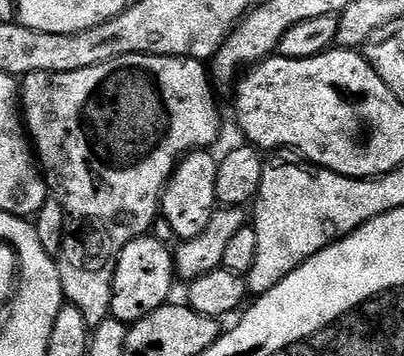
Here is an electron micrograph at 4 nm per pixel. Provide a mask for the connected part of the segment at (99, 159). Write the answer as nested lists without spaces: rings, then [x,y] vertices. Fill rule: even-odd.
[[[130,54],[119,56],[113,60],[102,62],[98,66],[86,66],[86,70],[70,70],[69,72],[31,72],[23,77],[18,99],[22,105],[22,119],[26,131],[34,145],[42,175],[50,189],[51,195],[64,207],[68,226],[64,229],[64,241],[58,253],[60,281],[67,303],[78,306],[79,312],[86,318],[89,329],[94,329],[112,316],[112,291],[114,290],[114,274],[118,266],[118,258],[122,250],[137,236],[151,233],[152,224],[161,215],[160,198],[172,171],[180,162],[180,157],[201,150],[211,149],[212,143],[220,136],[220,112],[216,109],[216,100],[212,97],[210,72],[199,60],[190,60],[187,56],[143,56]]]

